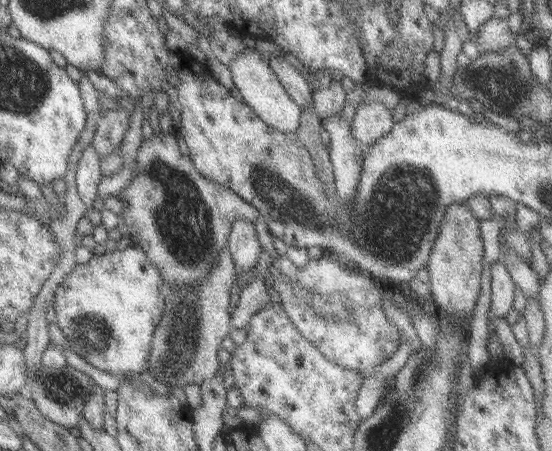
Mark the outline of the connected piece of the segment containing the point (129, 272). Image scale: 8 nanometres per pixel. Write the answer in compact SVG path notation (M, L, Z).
M123 244L115 251L93 254L86 264L76 263L64 277L62 285L58 286L51 305L56 312L56 325L70 342L70 350L94 368L114 376L124 376L124 372L142 372L148 364L152 334L164 313L162 288L166 288L162 273L149 261L146 253L134 244Z

